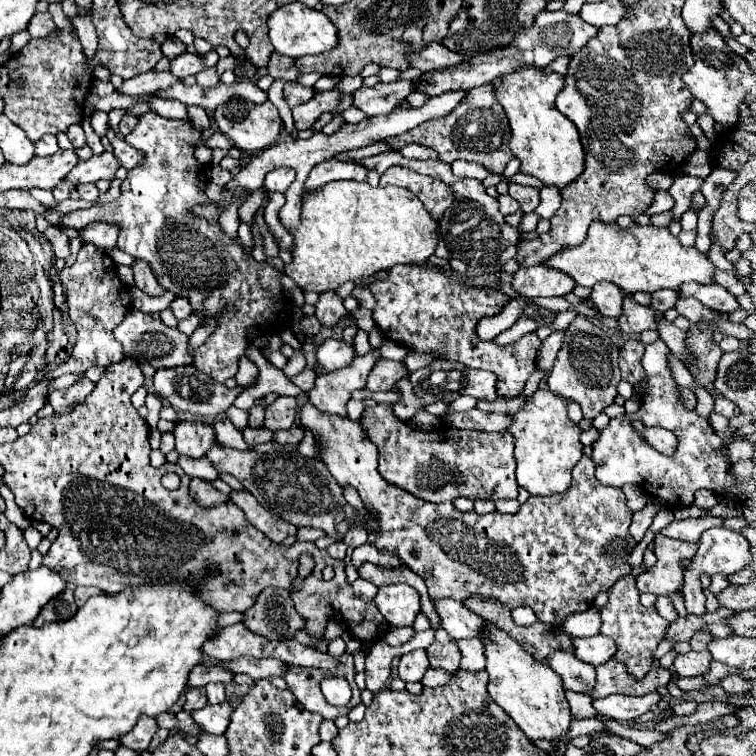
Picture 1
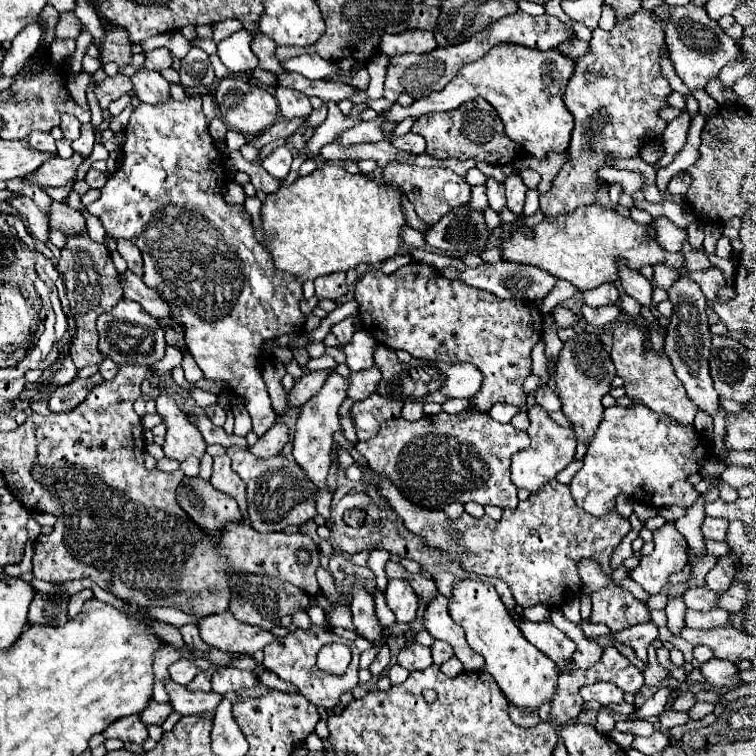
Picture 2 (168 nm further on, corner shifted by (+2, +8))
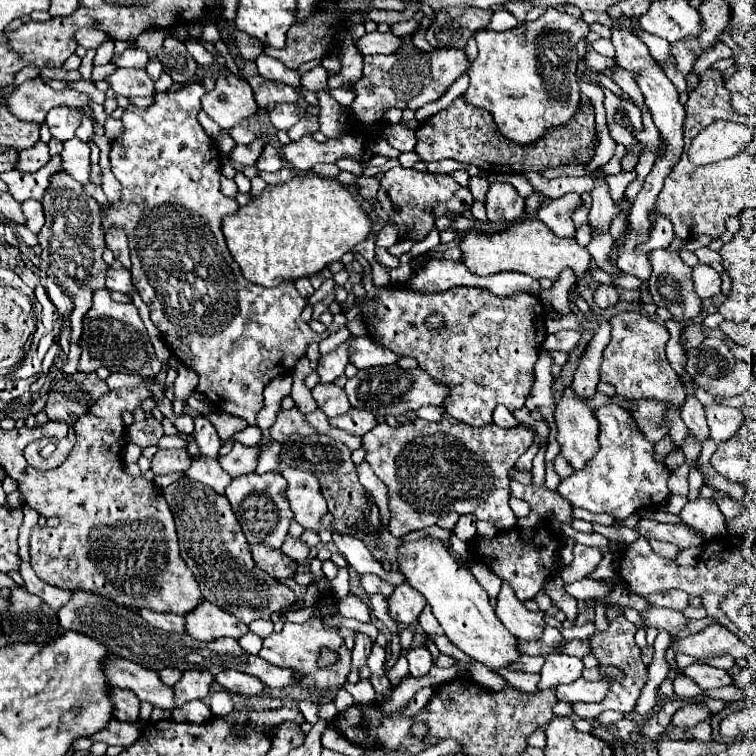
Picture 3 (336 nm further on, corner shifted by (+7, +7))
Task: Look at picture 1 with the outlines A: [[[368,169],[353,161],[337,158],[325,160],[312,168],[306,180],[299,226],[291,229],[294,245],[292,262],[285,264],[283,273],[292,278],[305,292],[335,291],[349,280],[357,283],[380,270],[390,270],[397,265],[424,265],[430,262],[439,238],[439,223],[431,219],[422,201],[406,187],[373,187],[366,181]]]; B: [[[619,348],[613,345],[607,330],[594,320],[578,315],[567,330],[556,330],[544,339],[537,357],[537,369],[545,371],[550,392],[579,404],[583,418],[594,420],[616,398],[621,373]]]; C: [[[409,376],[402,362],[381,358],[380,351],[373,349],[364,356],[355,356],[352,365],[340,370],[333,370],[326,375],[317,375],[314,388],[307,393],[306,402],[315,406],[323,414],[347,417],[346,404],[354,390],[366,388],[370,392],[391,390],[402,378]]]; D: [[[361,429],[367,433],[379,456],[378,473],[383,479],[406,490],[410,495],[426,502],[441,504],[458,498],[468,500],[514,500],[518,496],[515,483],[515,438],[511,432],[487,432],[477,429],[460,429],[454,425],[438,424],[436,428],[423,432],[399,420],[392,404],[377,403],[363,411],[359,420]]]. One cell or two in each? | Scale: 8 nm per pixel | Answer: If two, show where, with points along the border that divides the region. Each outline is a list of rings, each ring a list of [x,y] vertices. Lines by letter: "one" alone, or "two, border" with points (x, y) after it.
A: two, border (366, 182), (353, 179), (338, 179), (312, 188), (305, 193)
B: two, border (566, 330), (561, 347), (548, 374)
C: two, border (380, 357), (367, 374), (365, 387)
D: one

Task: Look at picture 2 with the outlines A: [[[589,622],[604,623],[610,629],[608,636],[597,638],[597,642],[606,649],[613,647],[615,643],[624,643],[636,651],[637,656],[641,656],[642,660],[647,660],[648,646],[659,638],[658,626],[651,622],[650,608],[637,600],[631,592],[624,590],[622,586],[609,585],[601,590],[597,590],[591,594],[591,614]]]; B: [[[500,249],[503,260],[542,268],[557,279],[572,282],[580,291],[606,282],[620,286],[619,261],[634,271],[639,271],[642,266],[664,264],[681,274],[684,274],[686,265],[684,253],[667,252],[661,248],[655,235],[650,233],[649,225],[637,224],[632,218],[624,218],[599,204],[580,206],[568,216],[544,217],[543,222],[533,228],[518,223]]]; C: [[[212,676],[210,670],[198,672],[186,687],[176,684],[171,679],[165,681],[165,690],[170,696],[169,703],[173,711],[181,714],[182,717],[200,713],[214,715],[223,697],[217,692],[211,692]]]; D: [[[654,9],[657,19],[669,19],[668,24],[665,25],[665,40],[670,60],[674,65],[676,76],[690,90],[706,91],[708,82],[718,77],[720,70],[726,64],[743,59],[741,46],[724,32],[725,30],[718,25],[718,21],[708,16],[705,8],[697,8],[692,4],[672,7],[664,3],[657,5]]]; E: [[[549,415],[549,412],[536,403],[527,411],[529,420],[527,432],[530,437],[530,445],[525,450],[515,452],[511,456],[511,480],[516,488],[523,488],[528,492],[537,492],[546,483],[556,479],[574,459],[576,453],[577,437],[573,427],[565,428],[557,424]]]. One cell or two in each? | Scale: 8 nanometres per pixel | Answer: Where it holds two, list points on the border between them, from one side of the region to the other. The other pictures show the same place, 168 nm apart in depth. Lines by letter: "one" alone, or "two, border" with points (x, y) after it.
A: two, border (650, 622), (645, 621), (632, 624), (620, 631), (610, 633)
B: one
C: two, border (184, 687), (190, 691), (210, 691)
D: one
E: one

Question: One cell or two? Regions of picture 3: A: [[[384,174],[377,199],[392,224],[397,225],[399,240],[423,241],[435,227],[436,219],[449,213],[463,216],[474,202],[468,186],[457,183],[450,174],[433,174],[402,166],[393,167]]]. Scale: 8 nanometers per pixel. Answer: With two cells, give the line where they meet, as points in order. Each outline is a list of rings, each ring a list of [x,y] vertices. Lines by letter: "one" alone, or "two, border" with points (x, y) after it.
A: one

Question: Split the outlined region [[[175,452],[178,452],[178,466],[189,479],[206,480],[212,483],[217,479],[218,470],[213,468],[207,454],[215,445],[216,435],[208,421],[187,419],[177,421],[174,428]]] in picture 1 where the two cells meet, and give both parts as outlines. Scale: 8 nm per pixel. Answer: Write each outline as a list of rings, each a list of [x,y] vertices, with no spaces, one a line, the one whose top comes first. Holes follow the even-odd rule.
[[[187,419],[177,421],[174,428],[175,452],[190,459],[201,459],[215,445],[216,435],[208,421]]]
[[[179,456],[177,462],[179,468],[182,468],[182,471],[188,475],[190,480],[200,479],[212,483],[219,476],[217,468],[213,468],[208,457],[190,459],[188,456]]]

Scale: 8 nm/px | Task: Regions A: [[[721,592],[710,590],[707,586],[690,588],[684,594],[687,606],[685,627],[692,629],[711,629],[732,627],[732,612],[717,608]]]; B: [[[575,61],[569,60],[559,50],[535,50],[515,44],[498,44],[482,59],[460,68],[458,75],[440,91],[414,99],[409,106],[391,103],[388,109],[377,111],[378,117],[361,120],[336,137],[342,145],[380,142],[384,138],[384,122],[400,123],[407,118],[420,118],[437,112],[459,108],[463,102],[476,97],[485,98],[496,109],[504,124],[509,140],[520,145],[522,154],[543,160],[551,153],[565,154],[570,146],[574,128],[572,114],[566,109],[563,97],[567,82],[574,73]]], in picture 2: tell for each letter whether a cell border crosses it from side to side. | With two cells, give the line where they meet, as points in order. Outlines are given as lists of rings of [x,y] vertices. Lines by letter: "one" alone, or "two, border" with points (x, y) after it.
A: two, border (716, 608), (706, 610), (687, 609)
B: one

